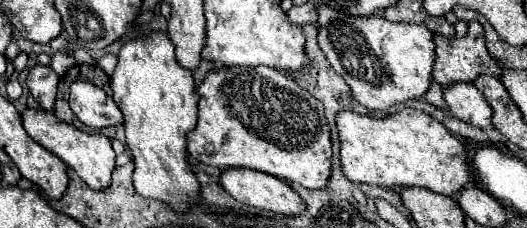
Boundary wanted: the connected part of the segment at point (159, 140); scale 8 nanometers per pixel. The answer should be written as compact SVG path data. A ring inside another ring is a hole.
M153 30L147 36L139 36L127 40L119 50L119 62L111 76L113 100L123 112L125 118L125 132L127 144L133 154L135 172L133 172L133 186L141 196L159 198L173 206L173 210L183 212L187 206L197 198L199 182L193 176L187 164L187 144L185 134L195 128L197 124L197 94L195 94L195 80L193 72L185 70L175 58L175 46L171 44L169 36L161 30Z

